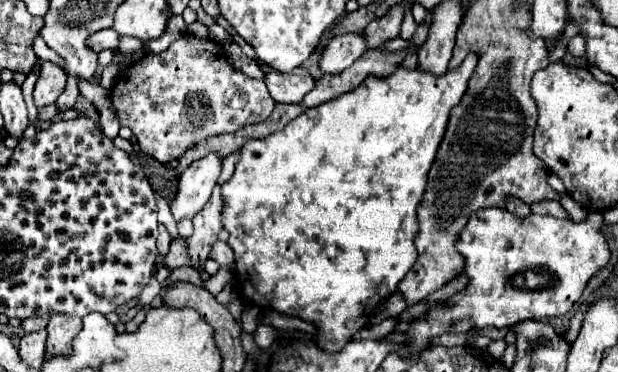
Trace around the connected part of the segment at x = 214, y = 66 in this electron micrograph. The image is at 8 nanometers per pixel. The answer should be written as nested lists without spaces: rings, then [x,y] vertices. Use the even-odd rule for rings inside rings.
[[[182,35],[164,53],[146,53],[138,63],[126,67],[120,73],[118,83],[112,89],[112,105],[122,127],[130,127],[138,139],[140,151],[158,159],[164,165],[176,165],[178,159],[196,143],[206,141],[222,133],[234,133],[236,129],[268,119],[274,109],[274,101],[260,79],[252,79],[228,63],[222,45],[210,39],[198,39]]]

